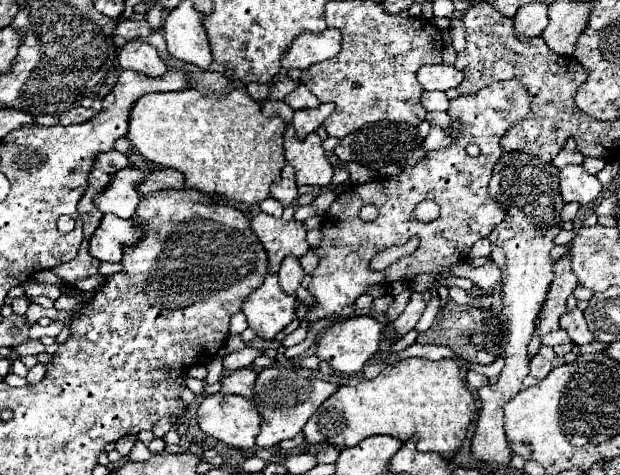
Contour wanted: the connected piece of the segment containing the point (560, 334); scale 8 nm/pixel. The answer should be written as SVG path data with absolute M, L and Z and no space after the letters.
M557 329L557 331L551 331L551 333L547 333L545 337L541 337L541 341L543 341L543 345L551 345L551 347L555 347L555 345L561 345L561 343L571 343L569 335L567 335L563 329Z

